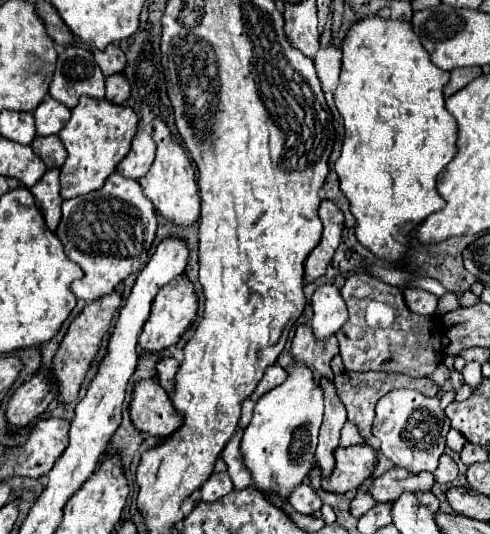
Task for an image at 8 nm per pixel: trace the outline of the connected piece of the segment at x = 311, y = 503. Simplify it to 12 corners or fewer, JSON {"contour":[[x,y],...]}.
{"contour":[[301,484],[289,504],[301,514],[321,510],[321,500],[309,484]]}

